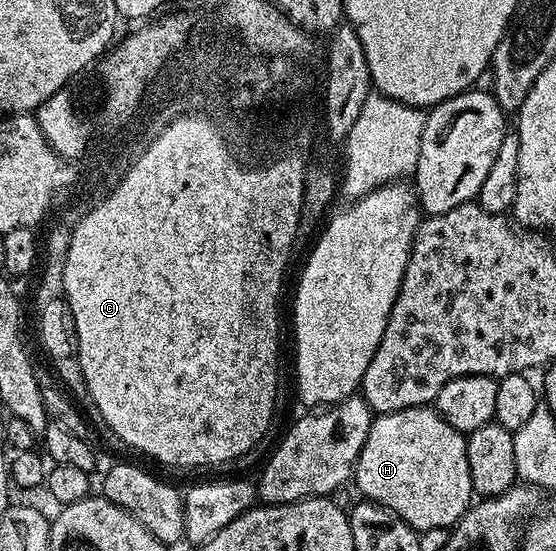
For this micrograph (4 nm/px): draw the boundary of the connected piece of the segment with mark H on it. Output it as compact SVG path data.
M416 406L390 414L378 414L367 432L363 452L359 452L352 481L357 482L357 490L361 493L362 499L386 506L418 532L427 528L452 528L469 509L471 499L474 497L465 440L466 435L451 428L451 424L447 424L447 420L429 406Z

